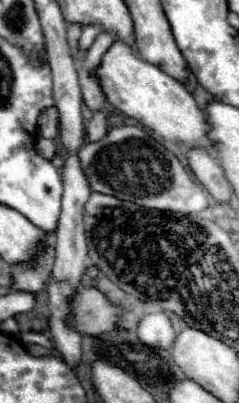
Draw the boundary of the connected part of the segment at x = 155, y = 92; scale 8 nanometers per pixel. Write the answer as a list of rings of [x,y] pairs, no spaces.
[[[116,41],[102,59],[102,65],[96,69],[102,89],[114,109],[122,111],[126,117],[136,119],[146,129],[154,131],[164,141],[180,143],[186,149],[214,149],[212,139],[208,137],[208,119],[206,113],[198,107],[194,95],[176,79],[166,75],[160,67],[140,59],[132,53],[128,45]]]

